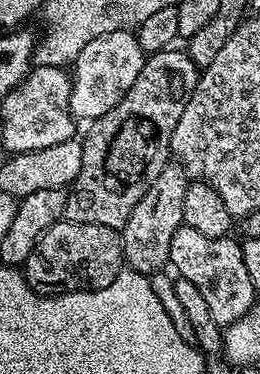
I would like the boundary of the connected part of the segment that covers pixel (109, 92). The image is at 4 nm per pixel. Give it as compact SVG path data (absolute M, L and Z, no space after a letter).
M134 30L106 31L101 37L93 37L93 41L81 49L70 72L69 105L76 120L99 119L109 113L113 105L120 103L133 81L137 81L137 73L141 73L144 58L145 52L141 49L139 36Z

